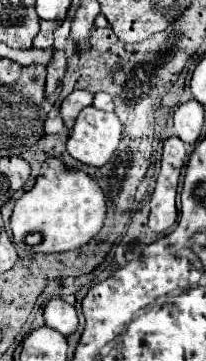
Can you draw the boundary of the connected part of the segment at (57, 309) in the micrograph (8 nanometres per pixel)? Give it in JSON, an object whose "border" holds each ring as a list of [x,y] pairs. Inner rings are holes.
{"border":[[[55,298],[51,300],[45,310],[43,310],[43,318],[45,318],[45,324],[57,332],[61,332],[63,336],[69,336],[77,330],[77,312],[71,304]]]}

